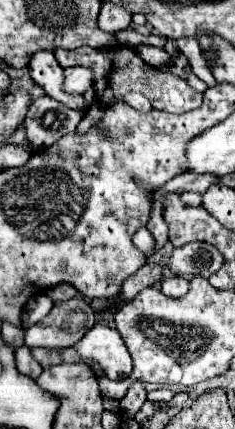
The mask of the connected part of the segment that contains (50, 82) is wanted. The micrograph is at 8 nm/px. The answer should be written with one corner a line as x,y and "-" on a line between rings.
36,51
28,63
28,71
30,71
30,77
34,79
34,83
38,87
42,87
48,97
64,103
70,109
84,107
82,95
66,95
62,91
64,75
62,75
62,67
58,65
52,51

